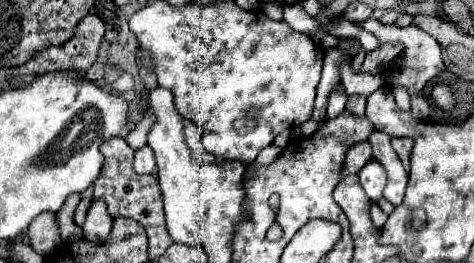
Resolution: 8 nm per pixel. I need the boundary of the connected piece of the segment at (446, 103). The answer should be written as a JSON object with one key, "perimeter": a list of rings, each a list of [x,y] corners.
{"perimeter":[[[436,84],[436,86],[432,88],[432,100],[434,100],[442,110],[446,110],[446,112],[450,112],[450,110],[456,108],[456,100],[450,98],[450,88],[444,86],[444,84]]]}

